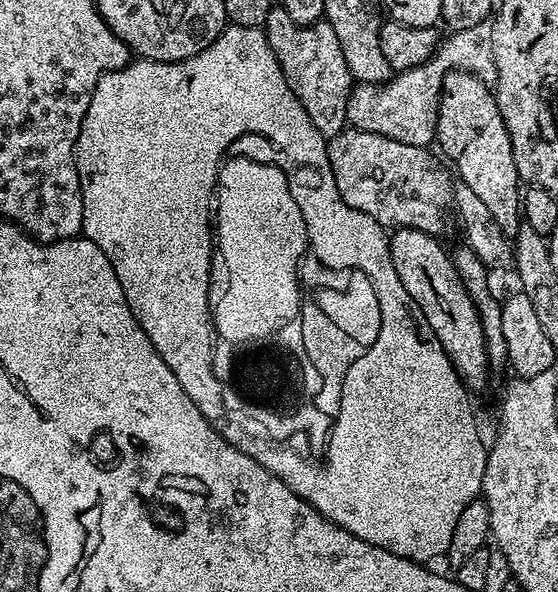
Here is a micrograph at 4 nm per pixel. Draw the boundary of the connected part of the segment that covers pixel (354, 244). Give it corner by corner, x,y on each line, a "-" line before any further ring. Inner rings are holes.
233,24
225,27
219,38
210,46
206,46
206,50
202,50
194,58
181,60
179,64
163,64
157,60
136,58
129,62
125,68
106,73
96,83
96,88
90,98
90,106
86,110
86,118
80,127
76,143
76,169
82,194
82,235
84,239
94,242
94,246
98,246
98,250
102,250
102,254
106,254
106,258
110,258
110,266
114,266
114,274
118,274
118,282
122,282
122,294
126,294
126,302
130,306
134,318
146,330
146,334
150,338
154,350
158,350
162,362
166,362
166,366
170,366
170,370
174,370
174,378
178,378
178,383
190,398
190,402
194,402
194,406
198,406
198,410
208,419
208,423
220,433
220,436
226,438
226,442
230,442
242,454
256,460
258,466
265,468
287,488
294,490
294,494
298,494
298,498
302,498
307,504
312,504
316,508
323,509
325,507
324,513
330,522
334,522
340,528
350,530
350,534
362,538
362,542
370,542
370,546
390,550
390,554
398,554
407,560
416,561
417,564
427,565
432,562
428,560
436,560
439,556
441,559
447,553
450,538
454,538
454,525
458,522
458,514
462,514
462,510
466,510
466,506
470,506
470,502
481,495
484,486
488,448
480,441
480,432
476,429
476,416
472,413
471,402
468,401
469,389
466,387
465,381
461,380
460,375
454,370
450,360
446,358
444,347
438,342
438,338
430,335
428,325
422,322
419,315
414,314
412,299
406,294
406,286
402,286
402,282
398,278
398,270
394,270
394,262
390,258
389,233
378,222
374,222
374,218
370,218
370,214
362,214
362,210
354,210
354,206
346,206
346,202
338,194
334,182
334,170
330,170
328,140
320,133
318,126
314,126
310,114
306,114
306,110
300,99
294,94
294,90
290,90
290,86
282,74
282,66
278,62
274,50
270,50
268,38
262,34
261,29
243,28
-
245,129
250,131
255,129
256,132
268,132
268,136
276,136
276,140
280,140
280,144
284,144
284,152
288,152
288,156
292,156
294,174
288,174
288,170
280,170
280,166
276,162
276,154
268,154
268,152
264,152
266,148
260,148
260,146
252,146
242,156
236,156
234,160
224,162
222,172
218,172
216,194
214,194
214,212
208,212
207,230
204,229
204,216
200,216
200,224
180,224
180,246
172,246
174,208
180,208
180,202
186,202
186,154
190,154
186,150
190,150
192,144
194,146
200,144
200,134
206,134
206,130
244,132
-
236,160
248,160
248,164
260,164
260,168
276,168
276,172
280,172
280,176
284,176
284,188
288,188
288,196
292,196
292,204
296,204
296,212
302,212
302,218
308,222
308,228
319,256
323,257
324,261
330,265
357,264
358,269
367,274
374,282
374,290
378,290
382,301
382,343
375,344
371,348
371,352
364,355
364,360
360,360
360,364
356,364
356,368
352,368
351,374
348,375
348,388
344,388
344,404
342,410
338,410
336,419
336,436
332,436
330,442
328,468
320,468
320,472
315,472
315,474
312,473
312,468
308,468
308,464
300,464
300,460
296,460
296,456
292,456
292,452
280,452
280,448
264,448
264,444
252,444
252,440
248,440
248,436
244,436
244,432
236,432
236,424
228,424
228,420
224,420
224,408
220,408
220,389
217,392
208,392
208,398
202,400
202,396
194,388
194,382
190,380
196,376
194,354
190,352
190,344
194,342
198,346
206,338
208,330
214,336
224,336
224,332
220,332
220,324
216,324
216,314
206,312
205,304
194,289
192,268
210,270
210,268
204,268
210,264
214,268
219,268
216,256
220,256
220,176
224,176
224,168
228,168
228,164
236,164

